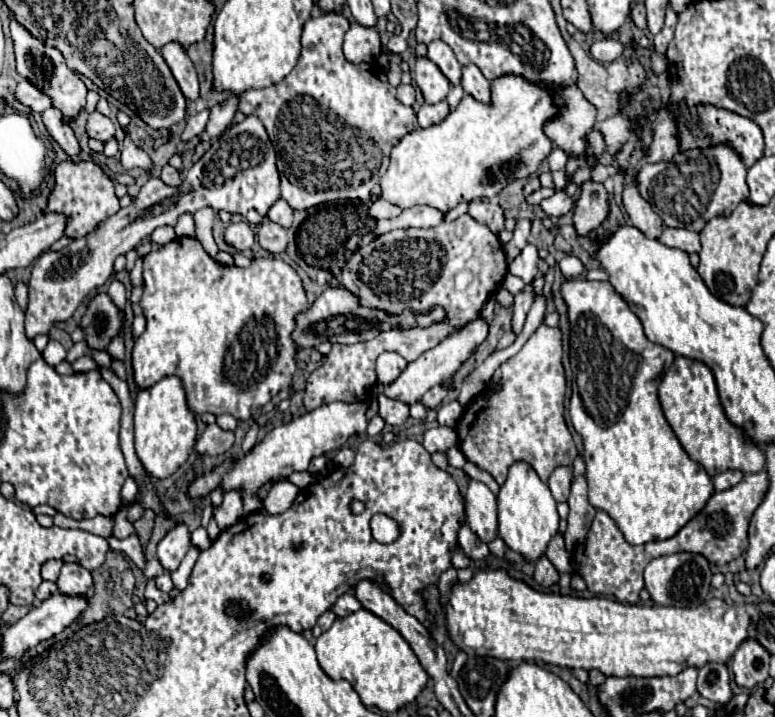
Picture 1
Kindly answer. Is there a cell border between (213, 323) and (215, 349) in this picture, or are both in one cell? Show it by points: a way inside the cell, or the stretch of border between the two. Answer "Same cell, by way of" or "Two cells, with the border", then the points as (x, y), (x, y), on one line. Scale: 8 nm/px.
Same cell, by way of (214, 336)

